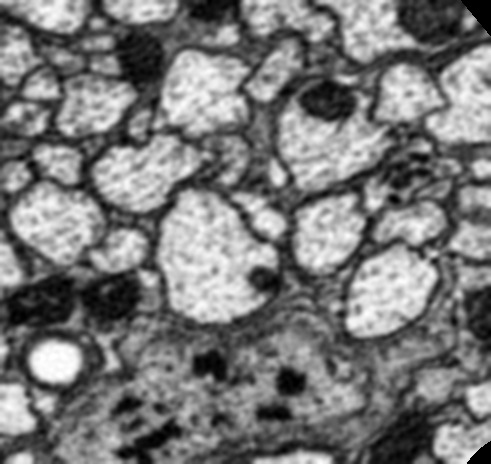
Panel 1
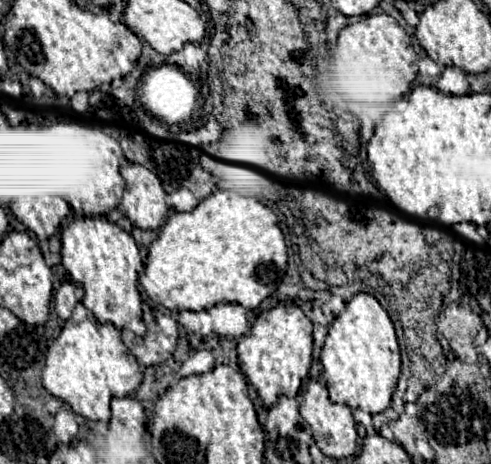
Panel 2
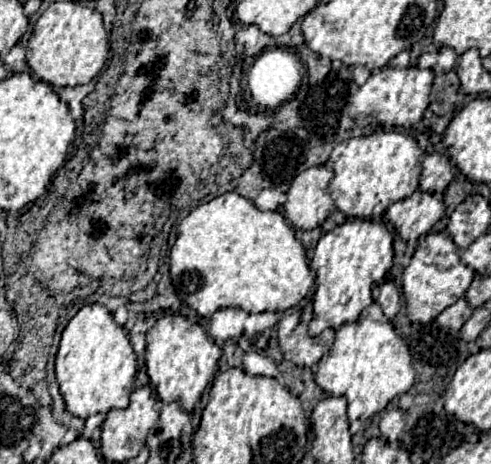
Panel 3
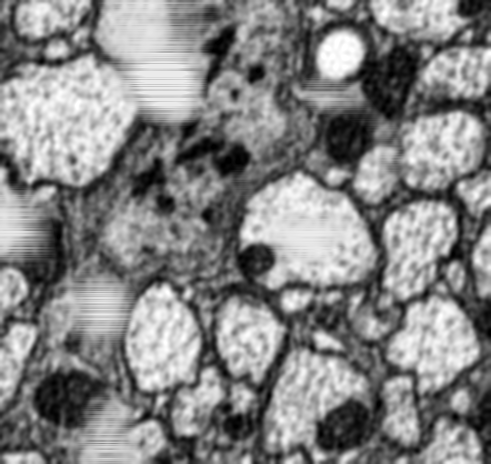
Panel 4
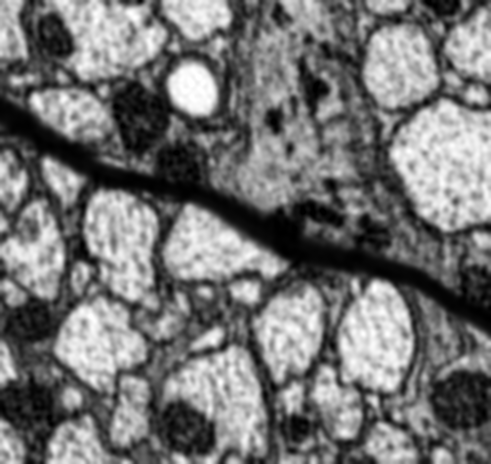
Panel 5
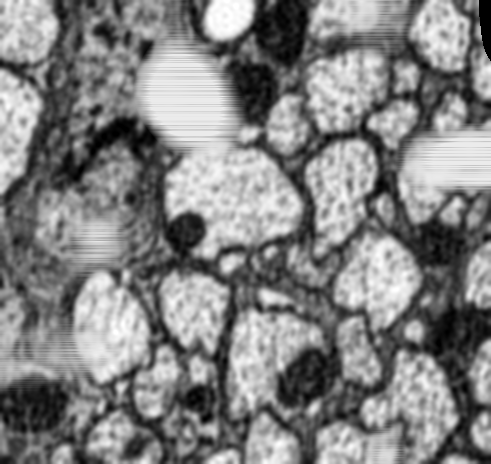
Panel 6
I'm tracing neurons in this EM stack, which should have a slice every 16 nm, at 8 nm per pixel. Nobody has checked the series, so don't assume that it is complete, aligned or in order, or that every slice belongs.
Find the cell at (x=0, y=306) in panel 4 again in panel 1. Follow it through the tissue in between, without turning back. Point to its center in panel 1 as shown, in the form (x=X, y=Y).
(x=458, y=445)

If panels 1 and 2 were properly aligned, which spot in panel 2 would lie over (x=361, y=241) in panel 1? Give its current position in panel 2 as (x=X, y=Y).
(x=307, y=371)

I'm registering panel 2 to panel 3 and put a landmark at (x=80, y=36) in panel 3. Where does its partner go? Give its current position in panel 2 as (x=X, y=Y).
(x=361, y=52)

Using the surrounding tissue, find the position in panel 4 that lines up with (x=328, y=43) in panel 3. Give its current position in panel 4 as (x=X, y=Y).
(x=393, y=19)

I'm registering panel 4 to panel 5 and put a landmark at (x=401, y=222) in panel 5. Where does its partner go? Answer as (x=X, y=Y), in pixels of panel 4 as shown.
(x=123, y=173)

